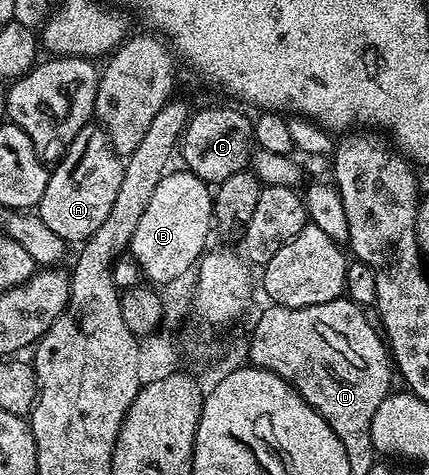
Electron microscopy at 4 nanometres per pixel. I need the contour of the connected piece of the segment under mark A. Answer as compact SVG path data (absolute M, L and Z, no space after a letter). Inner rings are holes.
M98 122L88 123L73 137L67 152L47 176L45 193L37 208L41 221L68 244L82 244L109 217L109 209L117 201L117 189L121 189L123 165L124 160L111 148L107 132Z

